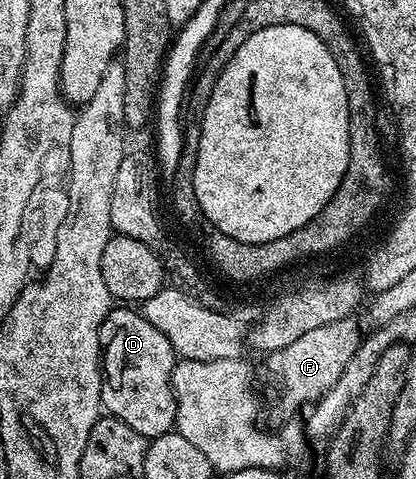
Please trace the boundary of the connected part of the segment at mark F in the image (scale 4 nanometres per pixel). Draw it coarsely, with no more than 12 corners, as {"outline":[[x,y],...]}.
{"outline":[[357,318],[269,352],[282,407],[315,404],[360,342]]}

